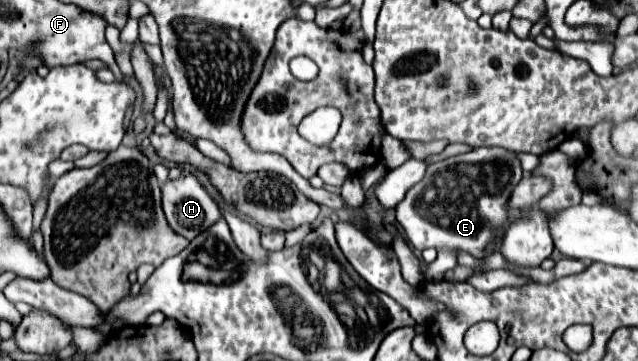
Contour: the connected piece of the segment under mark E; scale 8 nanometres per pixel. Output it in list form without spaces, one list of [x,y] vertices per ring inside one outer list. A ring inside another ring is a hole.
[[[477,147],[469,153],[431,163],[425,177],[413,185],[395,207],[397,221],[403,225],[409,243],[415,249],[437,249],[437,265],[429,265],[425,281],[443,281],[443,275],[457,265],[455,251],[467,251],[477,259],[485,257],[485,247],[493,241],[495,229],[507,223],[507,201],[515,183],[521,179],[521,165],[513,151],[503,147]],[[437,175],[449,175],[449,181],[435,185]]]

